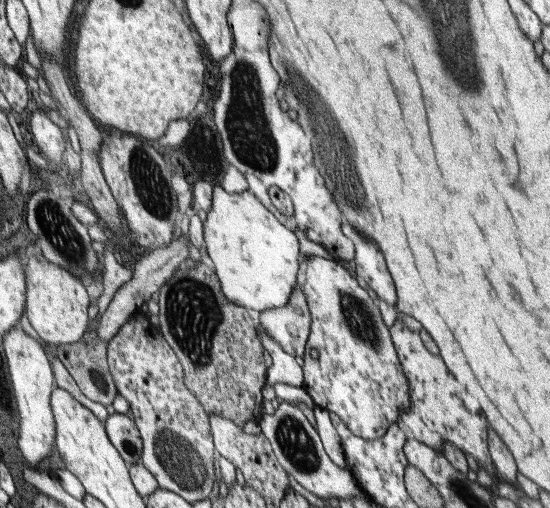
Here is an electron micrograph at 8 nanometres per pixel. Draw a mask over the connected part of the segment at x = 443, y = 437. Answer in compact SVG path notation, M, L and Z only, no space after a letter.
M395 320L389 328L389 334L411 394L411 408L407 412L401 412L399 418L411 430L413 440L423 442L439 454L443 452L445 442L453 442L453 446L457 446L463 454L469 454L477 462L479 470L495 474L495 466L489 458L487 448L489 426L485 414L479 408L479 402L469 394L469 390L465 390L463 382L457 382L457 378L447 372L447 366L441 362L441 358L435 358L425 350L419 340L419 332L409 330L401 320Z

